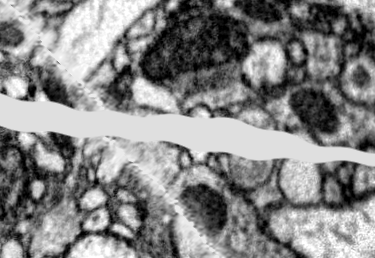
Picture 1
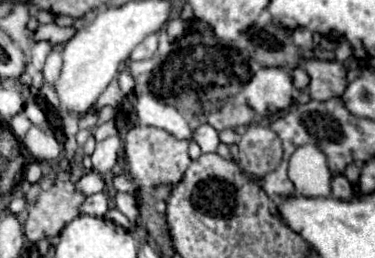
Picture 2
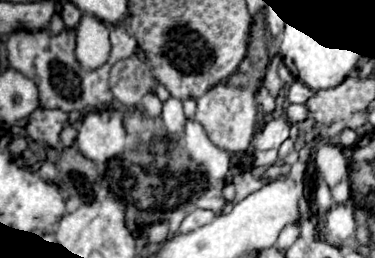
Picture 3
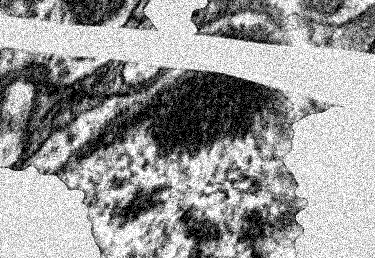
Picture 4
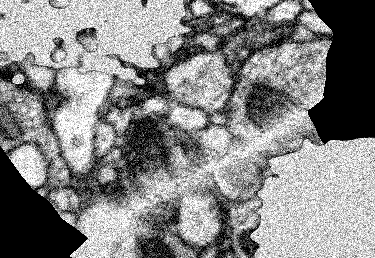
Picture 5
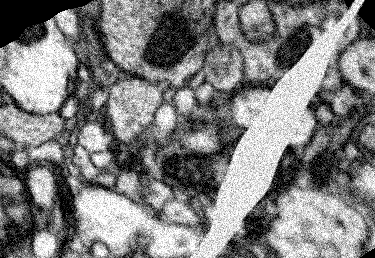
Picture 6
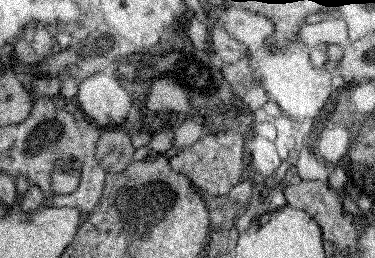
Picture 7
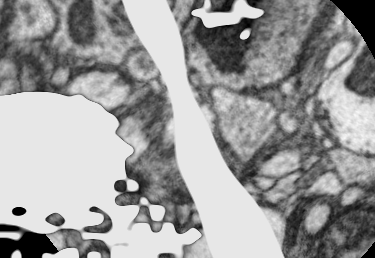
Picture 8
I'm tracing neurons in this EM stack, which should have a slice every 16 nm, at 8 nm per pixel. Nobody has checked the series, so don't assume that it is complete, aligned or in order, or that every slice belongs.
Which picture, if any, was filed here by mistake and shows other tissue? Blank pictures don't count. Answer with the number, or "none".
4

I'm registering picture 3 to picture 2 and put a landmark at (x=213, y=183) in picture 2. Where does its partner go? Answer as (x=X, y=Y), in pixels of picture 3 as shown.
(x=185, y=67)

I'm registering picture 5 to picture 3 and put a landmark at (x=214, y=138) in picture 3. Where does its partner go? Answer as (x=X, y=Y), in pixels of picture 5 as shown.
(x=183, y=100)

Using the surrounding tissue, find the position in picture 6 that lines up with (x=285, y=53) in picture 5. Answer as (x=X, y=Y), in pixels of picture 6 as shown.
(x=113, y=30)

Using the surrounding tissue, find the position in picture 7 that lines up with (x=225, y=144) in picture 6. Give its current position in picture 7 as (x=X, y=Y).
(x=150, y=82)

